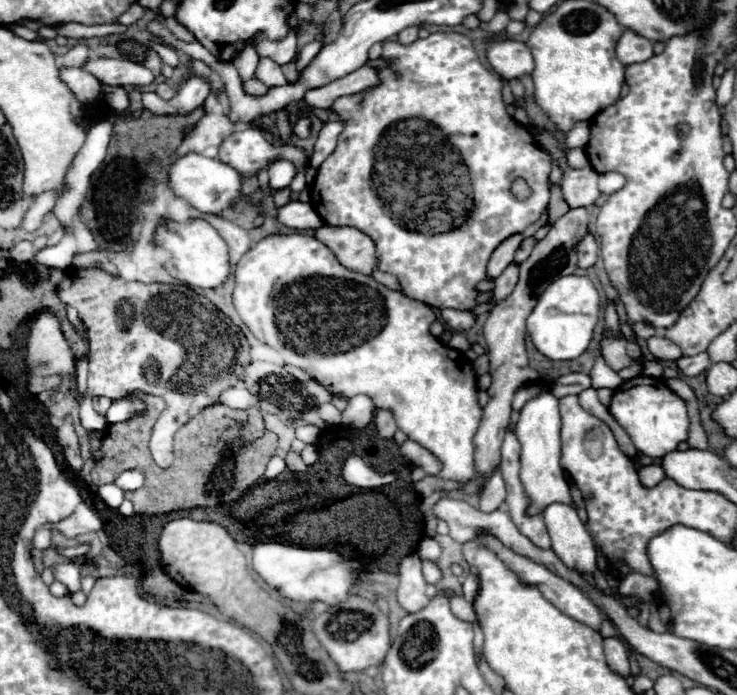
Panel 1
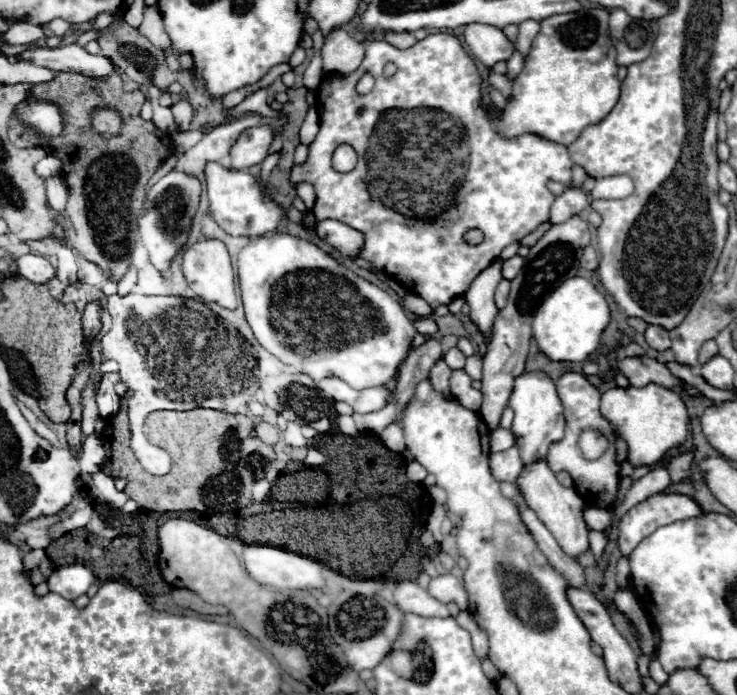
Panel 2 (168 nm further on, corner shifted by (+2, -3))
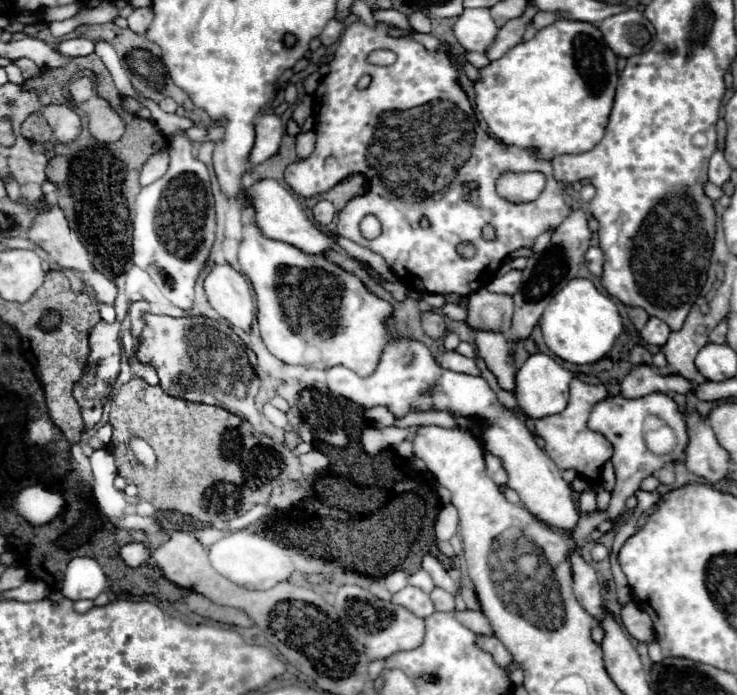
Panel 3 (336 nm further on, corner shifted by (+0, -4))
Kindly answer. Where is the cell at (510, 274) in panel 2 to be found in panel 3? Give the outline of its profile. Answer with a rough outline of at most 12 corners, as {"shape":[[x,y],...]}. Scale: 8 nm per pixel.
{"shape":[[520,270],[494,278],[486,288],[496,294],[518,292]]}

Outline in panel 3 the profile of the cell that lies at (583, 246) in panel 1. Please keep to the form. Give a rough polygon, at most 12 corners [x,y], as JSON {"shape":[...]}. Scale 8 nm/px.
{"shape":[[598,246],[586,252],[586,268],[594,274],[602,274],[604,254]]}

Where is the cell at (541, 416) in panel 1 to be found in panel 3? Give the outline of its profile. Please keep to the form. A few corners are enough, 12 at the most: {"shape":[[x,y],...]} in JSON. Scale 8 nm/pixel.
{"shape":[[548,354],[516,372],[516,400],[532,418],[562,412],[572,372]]}

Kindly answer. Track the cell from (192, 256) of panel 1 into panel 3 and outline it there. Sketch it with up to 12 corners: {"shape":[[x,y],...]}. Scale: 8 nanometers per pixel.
{"shape":[[230,264],[204,278],[210,306],[250,332],[250,282]]}

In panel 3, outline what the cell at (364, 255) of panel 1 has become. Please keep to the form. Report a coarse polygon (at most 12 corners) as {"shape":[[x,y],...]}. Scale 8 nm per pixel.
{"shape":[[320,200],[314,206],[314,220],[322,226],[334,218],[334,204]]}

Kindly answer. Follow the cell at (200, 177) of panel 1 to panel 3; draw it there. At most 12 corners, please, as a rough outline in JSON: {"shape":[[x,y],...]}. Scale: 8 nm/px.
{"shape":[[276,180],[246,194],[264,236],[326,256],[334,236]]}

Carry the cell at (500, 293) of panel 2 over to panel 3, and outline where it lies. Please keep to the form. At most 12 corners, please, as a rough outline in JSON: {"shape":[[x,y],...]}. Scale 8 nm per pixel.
{"shape":[[480,288],[468,296],[472,330],[506,334],[512,324],[510,296]]}

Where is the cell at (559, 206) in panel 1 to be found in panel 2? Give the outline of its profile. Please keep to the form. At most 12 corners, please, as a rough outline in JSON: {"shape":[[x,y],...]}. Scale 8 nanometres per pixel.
{"shape":[[550,221],[542,223],[522,239],[522,245],[532,247],[552,227]]}

